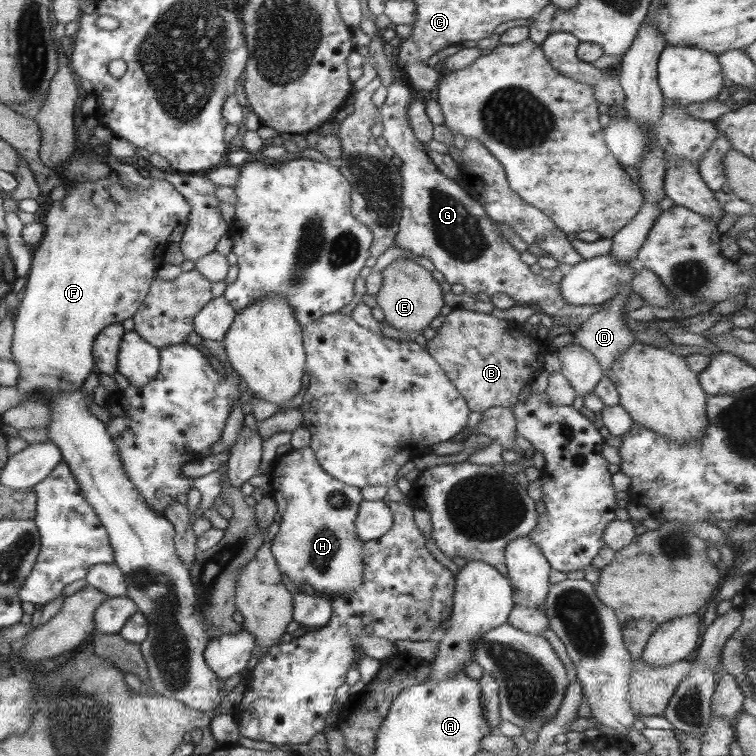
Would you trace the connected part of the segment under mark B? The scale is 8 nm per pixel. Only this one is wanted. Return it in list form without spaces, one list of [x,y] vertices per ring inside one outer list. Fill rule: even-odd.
[[[452,309],[444,316],[441,326],[435,329],[435,336],[426,341],[425,351],[443,369],[445,376],[465,399],[467,408],[471,412],[480,413],[489,406],[511,409],[517,403],[517,394],[521,392],[521,388],[542,370],[544,356],[550,352],[544,341],[527,335],[521,324],[495,318],[492,314],[463,309]]]

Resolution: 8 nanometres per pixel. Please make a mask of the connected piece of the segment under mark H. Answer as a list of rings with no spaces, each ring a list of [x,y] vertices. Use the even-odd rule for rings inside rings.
[[[309,447],[290,449],[283,454],[276,454],[272,468],[267,474],[269,486],[267,494],[273,498],[276,512],[280,514],[279,529],[275,534],[270,551],[279,573],[285,574],[293,583],[309,584],[314,594],[337,598],[351,589],[357,589],[363,581],[363,562],[361,562],[361,542],[355,534],[355,519],[361,503],[360,490],[354,486],[347,486],[343,482],[330,477],[315,460],[313,450]]]

